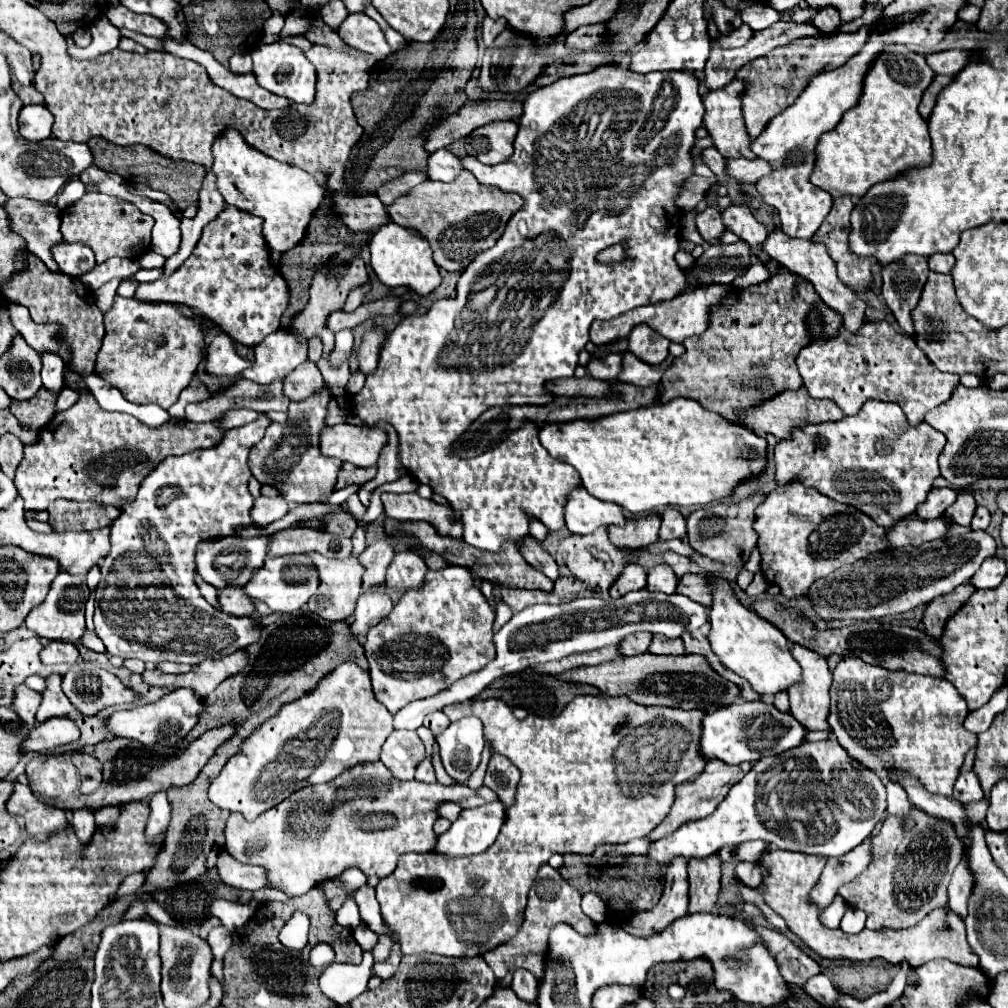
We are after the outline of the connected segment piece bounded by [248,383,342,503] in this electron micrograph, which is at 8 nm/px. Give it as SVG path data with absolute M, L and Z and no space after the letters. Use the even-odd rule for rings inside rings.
M328 383L324 389L300 403L290 403L290 421L270 423L262 441L252 447L248 467L252 477L262 485L274 485L290 503L322 503L336 485L342 461L320 453L320 433L326 427L326 407L332 399Z

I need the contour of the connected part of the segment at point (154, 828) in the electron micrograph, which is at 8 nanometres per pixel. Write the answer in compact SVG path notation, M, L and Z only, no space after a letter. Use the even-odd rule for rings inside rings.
M156 793L150 799L150 807L152 807L152 813L150 813L150 819L148 819L148 825L146 825L146 837L154 841L154 839L158 839L160 835L166 833L172 809L168 805L166 793Z

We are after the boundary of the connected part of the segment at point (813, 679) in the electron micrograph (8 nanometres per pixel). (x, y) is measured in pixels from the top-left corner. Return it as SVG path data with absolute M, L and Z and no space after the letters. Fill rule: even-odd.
M790 645L792 649L792 657L800 663L802 667L802 675L804 675L804 685L798 685L796 689L790 689L790 707L792 707L792 715L796 717L796 721L800 721L808 731L828 731L830 733L830 725L828 725L828 713L830 713L830 685L832 685L832 673L828 669L828 663L824 657L820 657L818 653L812 653L810 649L798 647L798 645Z

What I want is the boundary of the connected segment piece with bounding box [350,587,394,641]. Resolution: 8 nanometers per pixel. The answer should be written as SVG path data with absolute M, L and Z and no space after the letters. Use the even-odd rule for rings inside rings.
M372 589L372 593L362 593L360 601L354 611L354 619L350 623L350 635L356 639L364 639L368 635L368 629L378 625L380 619L384 619L392 611L392 601L386 595L384 589Z

